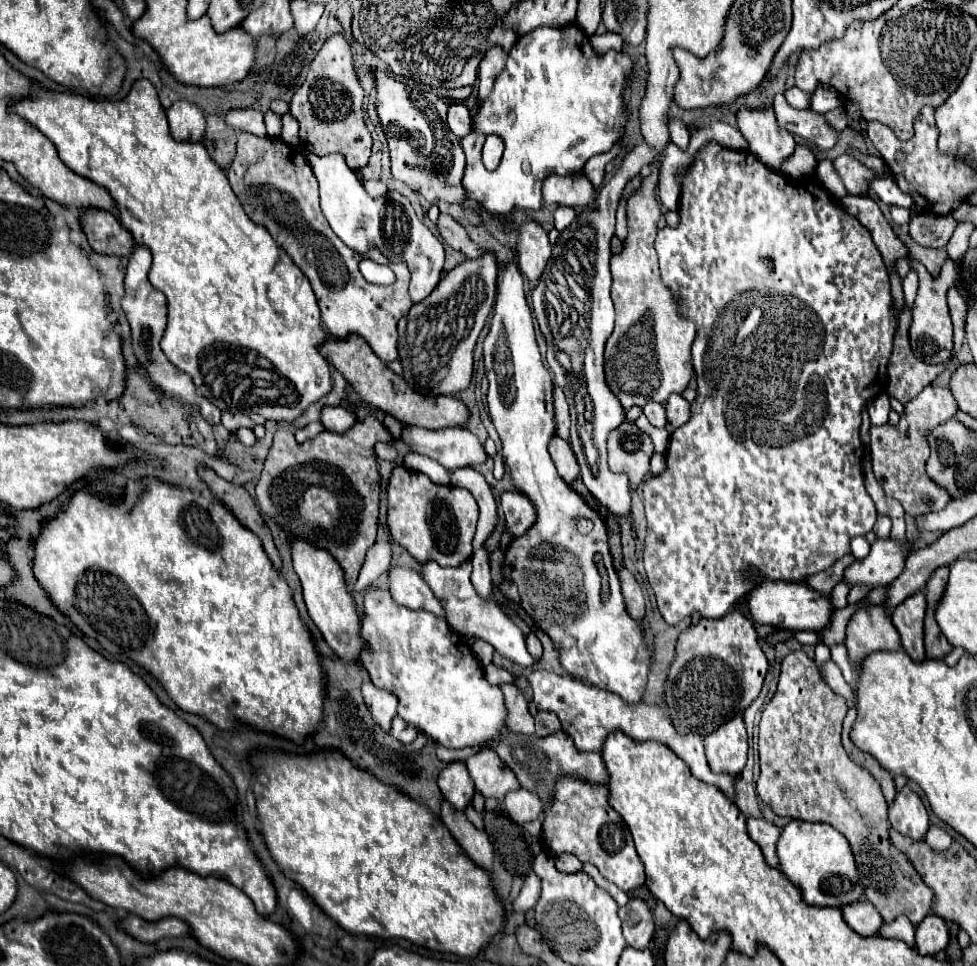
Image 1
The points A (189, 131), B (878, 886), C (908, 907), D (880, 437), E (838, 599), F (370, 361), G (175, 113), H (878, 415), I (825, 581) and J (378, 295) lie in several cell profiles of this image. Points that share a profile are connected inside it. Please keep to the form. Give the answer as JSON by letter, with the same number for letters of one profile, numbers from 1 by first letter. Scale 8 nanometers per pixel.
{"A":1,"B":2,"C":2,"D":3,"E":4,"F":5,"G":1,"H":6,"I":7,"J":8}

